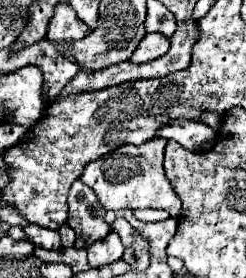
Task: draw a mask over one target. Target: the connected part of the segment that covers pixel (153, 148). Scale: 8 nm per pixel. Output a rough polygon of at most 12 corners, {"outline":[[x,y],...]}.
{"outline":[[165,138],[85,166],[105,210],[181,202],[163,170]]}

